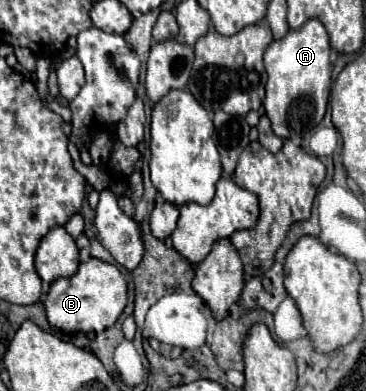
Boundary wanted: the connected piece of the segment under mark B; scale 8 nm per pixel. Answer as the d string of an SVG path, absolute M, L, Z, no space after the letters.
M89 259L79 265L73 277L57 279L45 297L45 311L51 329L63 333L101 333L109 329L127 303L127 283L115 265L99 259Z

